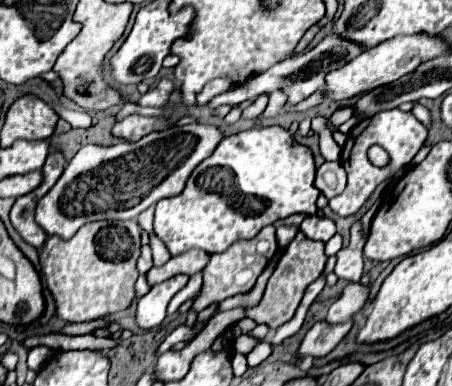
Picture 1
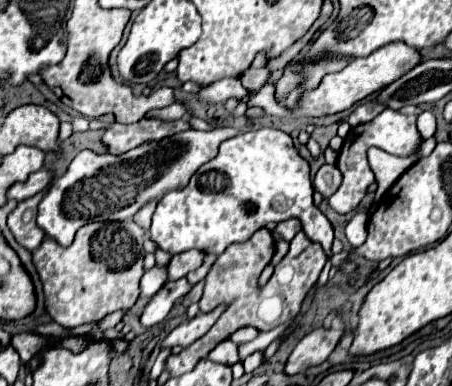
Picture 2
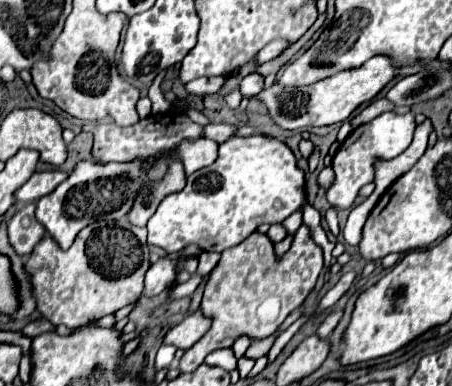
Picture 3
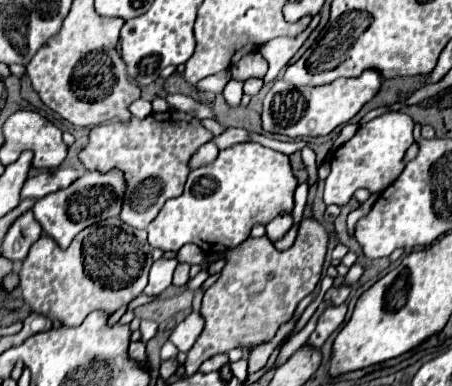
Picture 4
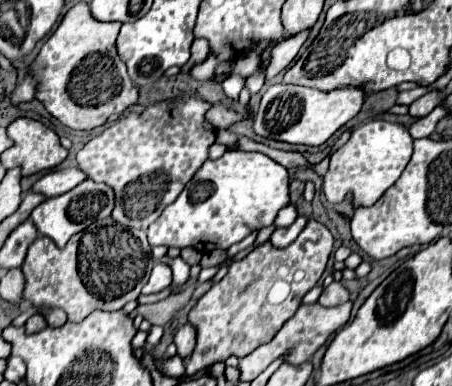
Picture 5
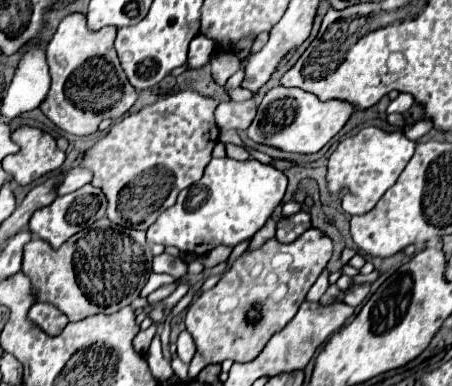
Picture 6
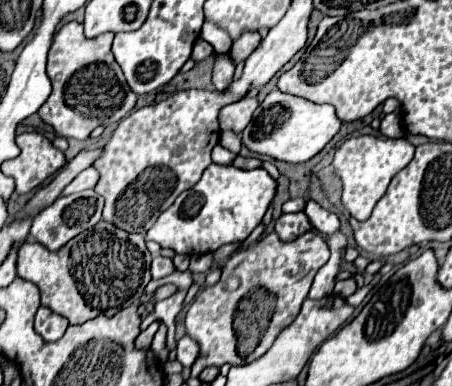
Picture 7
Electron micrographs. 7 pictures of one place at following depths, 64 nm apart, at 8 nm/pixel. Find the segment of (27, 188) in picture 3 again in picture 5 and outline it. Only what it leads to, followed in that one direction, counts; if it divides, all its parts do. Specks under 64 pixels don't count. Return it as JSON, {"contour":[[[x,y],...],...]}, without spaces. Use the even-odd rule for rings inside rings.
{"contour":[[[64,168],[64,170],[52,170],[38,178],[30,192],[38,192],[44,196],[58,196],[68,190],[72,190],[76,184],[80,184],[86,178],[86,174],[80,168]]]}

